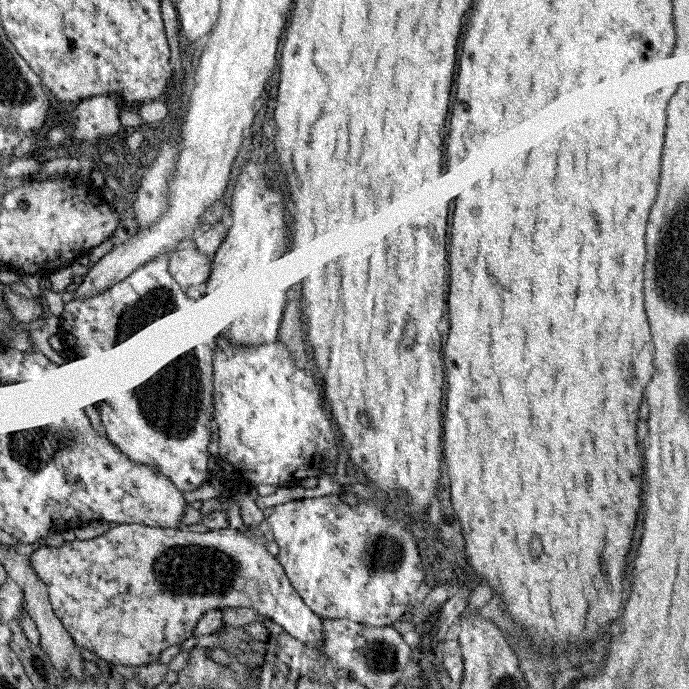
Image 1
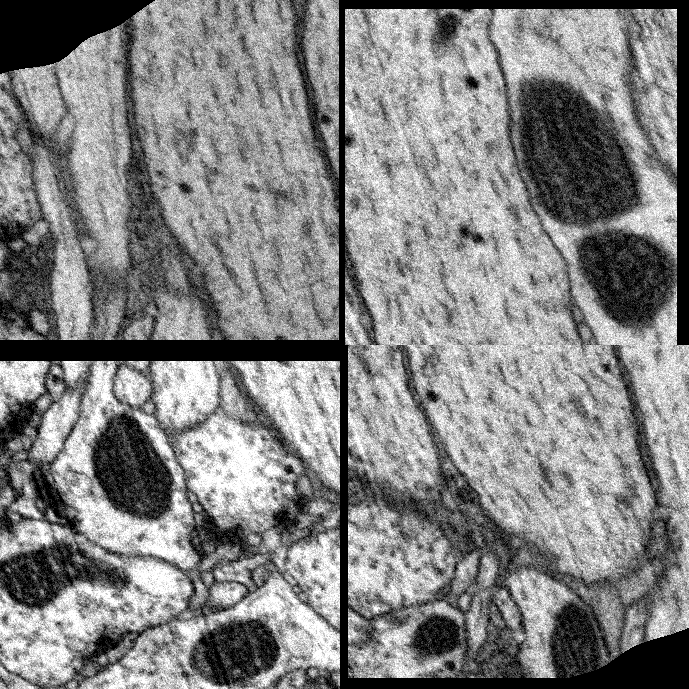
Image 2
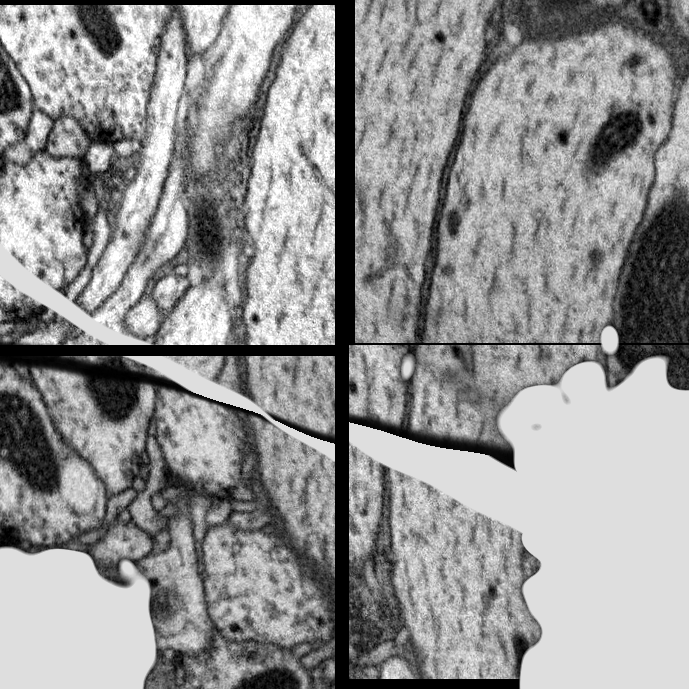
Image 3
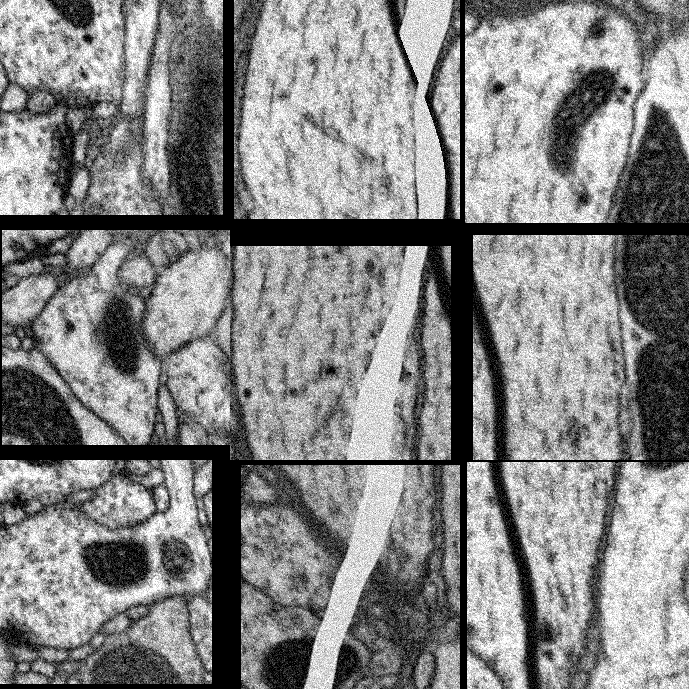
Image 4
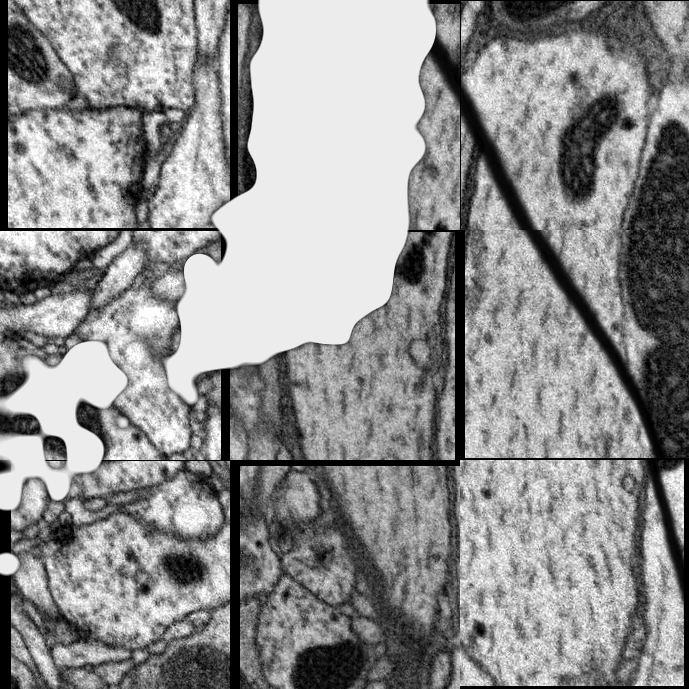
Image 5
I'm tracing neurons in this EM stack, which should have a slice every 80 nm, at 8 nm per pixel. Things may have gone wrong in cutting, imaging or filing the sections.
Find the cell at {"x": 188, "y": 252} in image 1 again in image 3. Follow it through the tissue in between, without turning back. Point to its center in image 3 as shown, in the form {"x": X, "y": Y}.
{"x": 144, "y": 318}

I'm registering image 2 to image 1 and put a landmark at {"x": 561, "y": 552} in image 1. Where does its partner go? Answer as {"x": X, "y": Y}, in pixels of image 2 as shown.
{"x": 570, "y": 464}

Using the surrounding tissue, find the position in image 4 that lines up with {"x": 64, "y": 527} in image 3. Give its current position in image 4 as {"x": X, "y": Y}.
{"x": 75, "y": 489}

